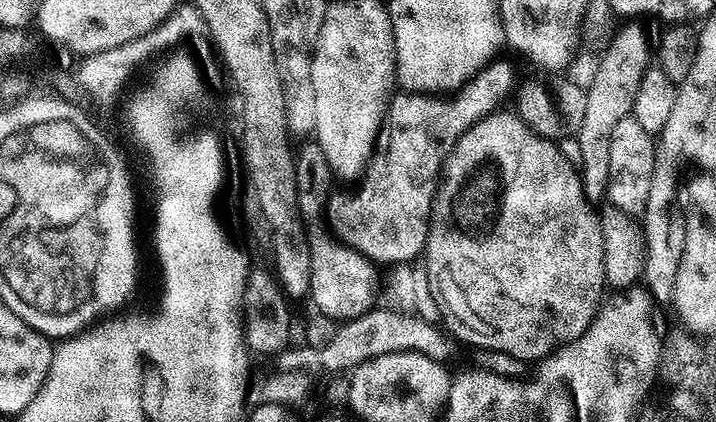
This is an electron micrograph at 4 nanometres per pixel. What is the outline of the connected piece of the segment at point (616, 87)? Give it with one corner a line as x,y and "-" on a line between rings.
630,22
626,28
621,27
612,39
612,44
599,57
600,65
592,76
592,81
587,81
586,114
582,117
582,126
577,130
575,138
579,149
582,150
582,158
578,165
580,181
584,187
584,197
593,202
603,201
608,194
608,179
610,178
610,134
622,118
632,115
634,98
638,94
638,86
642,82
642,74
650,66
650,48
648,52
648,40
644,32
639,28
639,23

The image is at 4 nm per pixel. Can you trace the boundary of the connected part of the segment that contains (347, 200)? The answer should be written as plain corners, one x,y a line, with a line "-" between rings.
496,58
485,64
471,80
465,81
464,84
461,84
451,94
429,94
426,92
405,92
400,90
389,99
387,109
384,113
384,122
380,126
380,134
376,137
376,147
373,148
372,156
369,157
368,163
359,177
359,180
361,179
360,185
353,192
333,191
328,198
326,224
332,235
344,247
350,248
354,252
359,252
360,255
376,266
381,266
380,264
390,264
388,266
407,265
409,262
415,261
423,253
428,243
428,221
432,219
432,201
436,198
436,190
440,187
440,177
443,173
444,165
448,163
448,157
454,152
456,143
462,138
462,134
466,134
466,130
470,130
470,126
474,126
482,118
486,118
492,112
497,111
501,107
500,100
506,99
511,94
512,87
516,84
516,72
512,69
511,62
500,59

